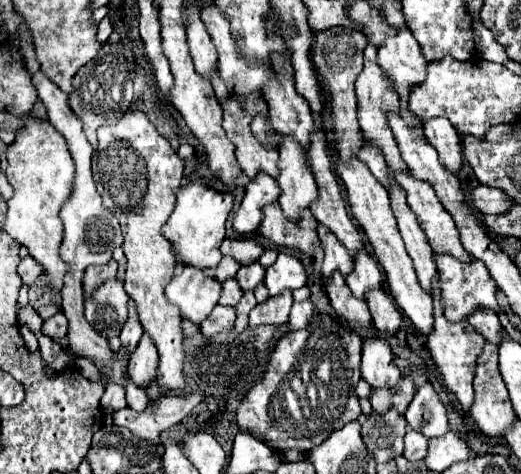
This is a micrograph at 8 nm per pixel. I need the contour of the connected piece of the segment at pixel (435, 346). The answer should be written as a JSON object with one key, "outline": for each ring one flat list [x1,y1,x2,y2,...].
{"outline":[[438,273,432,279,432,299,434,299,434,327,432,333,428,335,428,349,444,377,444,383,448,387,448,391,452,391,462,409,468,411,474,399,474,389,472,389,472,379,474,379,474,371,476,371,476,357,484,345,484,337,480,333,476,333,472,329,472,325,468,325,468,321,458,321,458,323,450,323,444,317,444,307,440,301,440,285,438,285]]}

